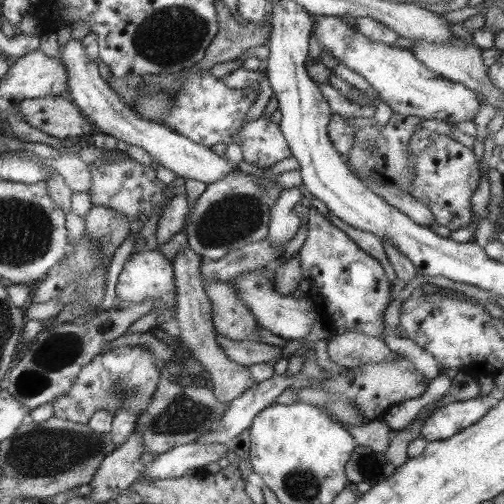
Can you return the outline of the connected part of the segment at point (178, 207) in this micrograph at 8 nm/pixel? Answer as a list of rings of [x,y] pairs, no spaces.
[[[182,189],[167,202],[162,209],[160,219],[157,223],[157,247],[161,246],[161,244],[165,244],[173,234],[181,230],[181,226],[184,224],[184,217],[188,212],[188,206],[187,198],[185,198]]]

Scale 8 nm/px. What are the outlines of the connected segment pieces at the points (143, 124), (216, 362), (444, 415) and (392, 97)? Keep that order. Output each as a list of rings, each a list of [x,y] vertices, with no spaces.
[[[69,38],[63,47],[59,47],[58,58],[66,69],[66,97],[82,112],[86,121],[93,124],[98,133],[112,136],[131,146],[143,148],[152,160],[157,160],[159,165],[168,168],[177,177],[182,176],[184,180],[199,180],[208,185],[223,179],[237,169],[237,166],[231,166],[223,156],[218,156],[211,149],[181,134],[176,134],[161,123],[148,121],[141,115],[137,115],[131,107],[127,107],[117,94],[113,93],[107,82],[101,79],[97,73],[97,63],[87,58],[85,48],[81,46],[79,40]]]
[[[186,244],[171,260],[171,268],[175,280],[175,314],[174,318],[179,327],[178,337],[193,355],[193,358],[201,363],[208,379],[211,381],[212,394],[215,401],[229,403],[233,398],[241,395],[247,388],[254,386],[245,367],[229,361],[222,349],[214,342],[214,329],[211,322],[210,302],[204,291],[201,276],[199,276],[199,265],[202,259],[195,254]]]
[[[479,396],[466,399],[464,402],[451,402],[432,412],[432,414],[423,422],[419,428],[419,438],[424,438],[426,442],[443,441],[451,438],[454,434],[461,432],[466,426],[471,426],[474,422],[481,419],[491,408],[481,402]]]
[[[316,16],[313,36],[318,46],[329,52],[341,66],[360,74],[373,88],[379,100],[389,106],[391,112],[403,116],[417,116],[421,120],[437,119],[447,122],[473,120],[479,109],[476,93],[459,82],[444,79],[425,68],[411,50],[401,46],[389,46],[359,34],[339,17]]]

